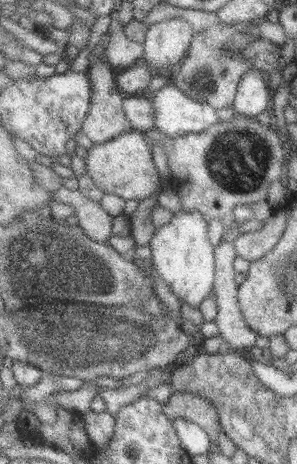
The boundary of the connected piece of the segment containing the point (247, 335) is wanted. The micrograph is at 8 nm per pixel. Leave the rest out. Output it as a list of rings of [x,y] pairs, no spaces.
[[[234,241],[230,243],[223,242],[216,247],[217,275],[215,291],[220,309],[217,323],[221,328],[222,337],[232,345],[232,349],[251,349],[257,345],[257,339],[259,339],[260,335],[249,326],[249,322],[247,322],[247,318],[243,314],[243,308],[241,308],[241,302],[239,301],[241,283],[237,279],[239,273],[236,270],[236,261],[238,257],[237,245],[235,245]]]

